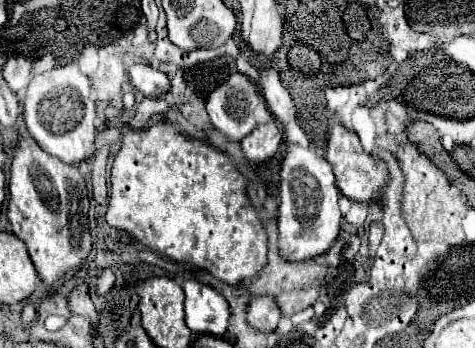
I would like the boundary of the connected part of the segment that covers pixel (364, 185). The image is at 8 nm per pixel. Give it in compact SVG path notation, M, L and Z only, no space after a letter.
M334 126L332 132L330 132L330 138L328 138L328 150L326 150L326 160L332 164L332 170L334 170L334 176L336 176L336 186L340 188L340 192L354 200L354 202L364 202L364 204L370 204L370 202L380 202L382 198L382 190L386 188L388 180L390 180L390 174L388 174L388 168L386 168L386 162L380 160L378 156L366 152L358 140L358 134L344 128L344 126Z

